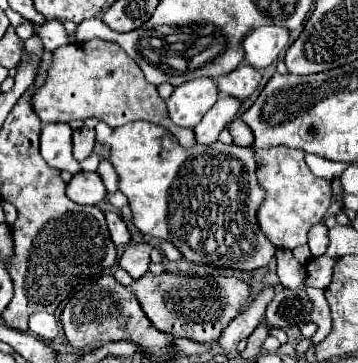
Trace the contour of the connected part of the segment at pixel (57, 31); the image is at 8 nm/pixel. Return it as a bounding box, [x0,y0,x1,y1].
[33,21,67,51]

